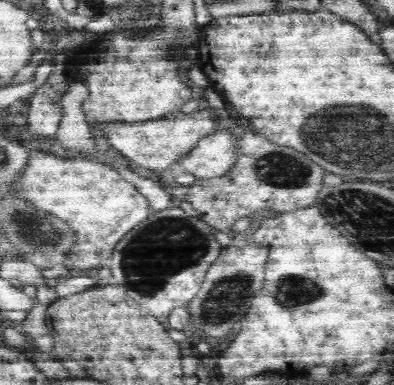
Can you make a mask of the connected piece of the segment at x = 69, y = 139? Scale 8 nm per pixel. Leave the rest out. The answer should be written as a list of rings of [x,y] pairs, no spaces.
[[[69,83],[66,95],[63,95],[63,115],[56,131],[56,138],[67,151],[96,157],[94,138],[91,138],[89,124],[82,113],[81,106],[88,99],[88,87],[84,83]]]

